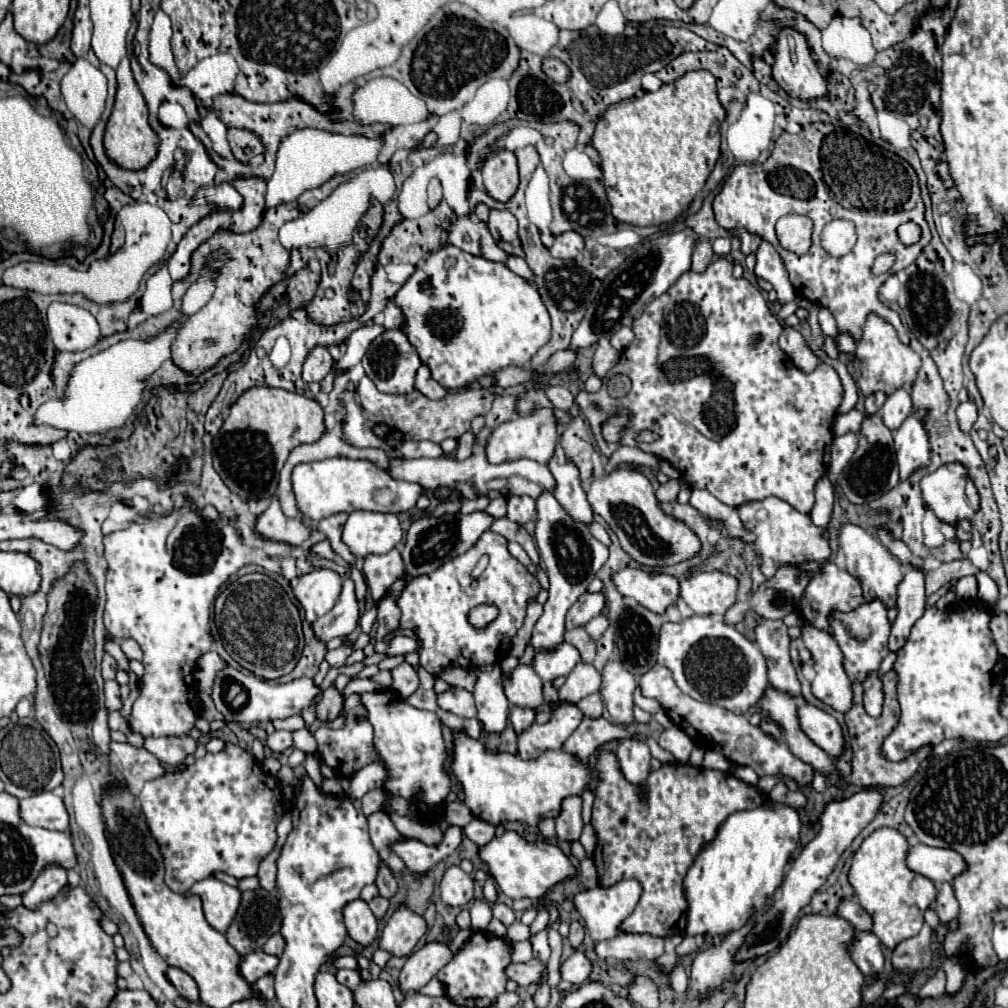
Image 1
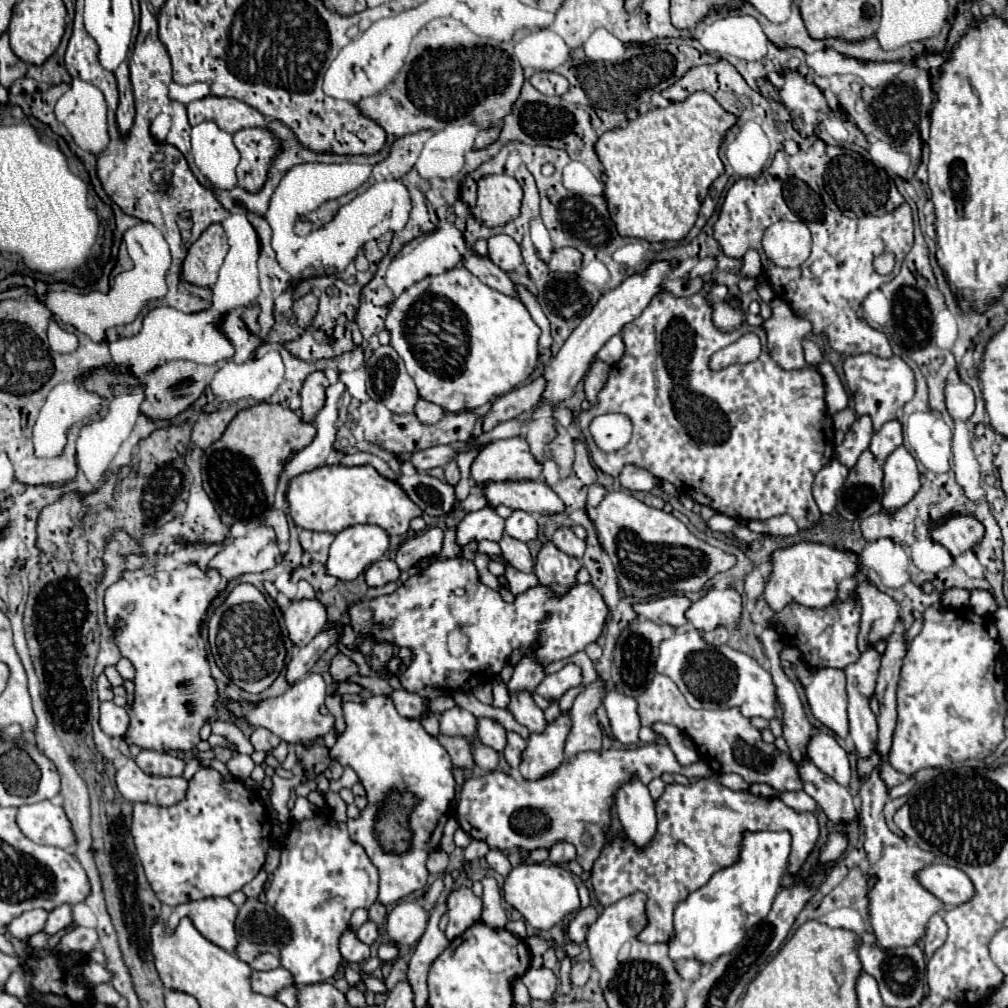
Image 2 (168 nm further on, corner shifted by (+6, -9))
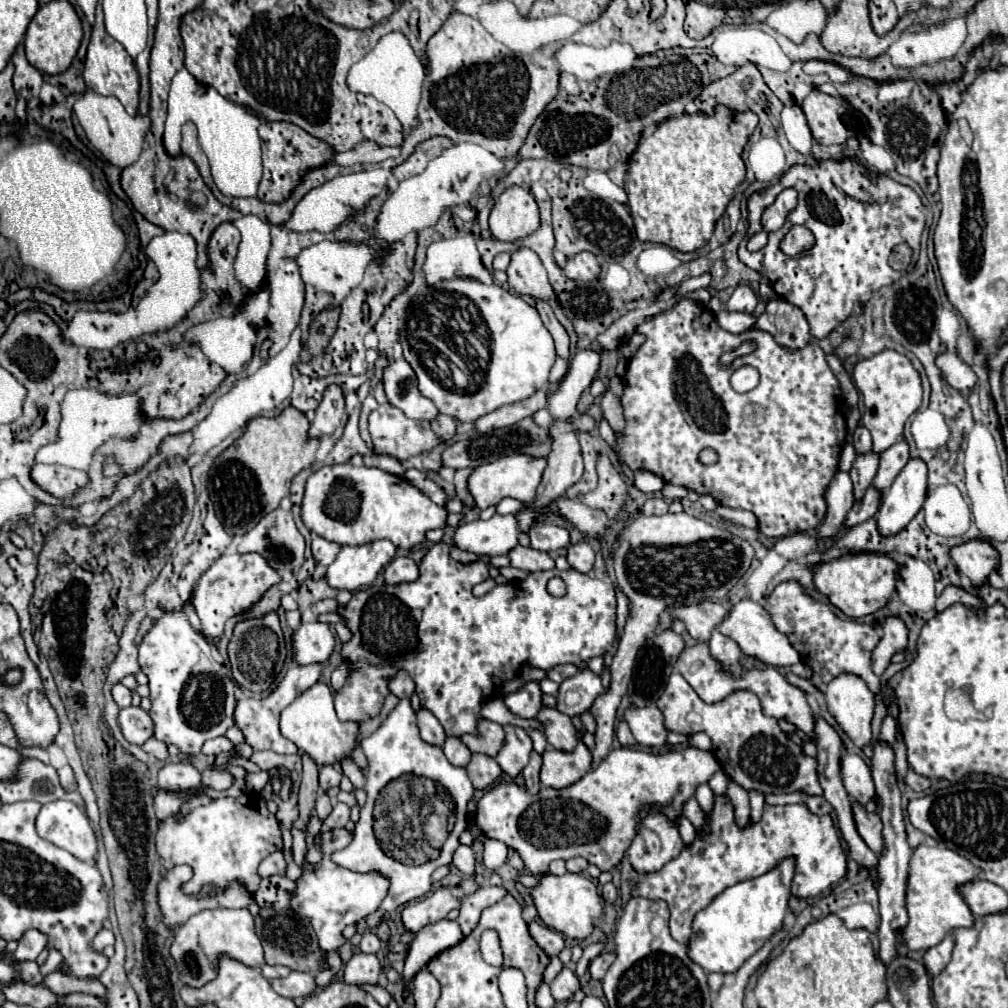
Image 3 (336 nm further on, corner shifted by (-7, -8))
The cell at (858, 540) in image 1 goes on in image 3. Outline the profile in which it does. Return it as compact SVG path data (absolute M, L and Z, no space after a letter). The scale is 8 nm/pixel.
M886 617L882 623L882 639L872 651L872 669L876 675L882 675L886 667L890 665L890 657L896 651L906 649L906 639L908 639L908 629L900 617Z

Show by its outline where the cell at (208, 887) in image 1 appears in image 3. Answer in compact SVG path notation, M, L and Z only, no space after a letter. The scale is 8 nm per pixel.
M204 909L192 915L178 927L170 953L178 963L182 981L192 987L202 987L216 977L216 961L220 955L228 955L248 967L260 967L264 963L262 943L254 933L254 917L248 909Z

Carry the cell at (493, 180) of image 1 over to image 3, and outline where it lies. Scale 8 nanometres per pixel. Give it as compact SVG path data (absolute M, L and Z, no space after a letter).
M508 187L490 211L490 231L494 239L516 241L534 233L540 225L538 205L524 187Z

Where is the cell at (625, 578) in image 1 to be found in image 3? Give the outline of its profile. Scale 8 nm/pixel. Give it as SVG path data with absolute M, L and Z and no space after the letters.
M702 601L696 605L682 605L672 611L676 619L680 619L686 627L686 631L698 639L708 641L712 629L726 617L726 607L722 603Z

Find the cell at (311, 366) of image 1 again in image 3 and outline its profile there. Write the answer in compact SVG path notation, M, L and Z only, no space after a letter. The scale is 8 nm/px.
M328 385L322 401L316 409L316 417L310 425L310 437L324 437L324 435L332 435L344 417L344 393L340 391L338 385Z

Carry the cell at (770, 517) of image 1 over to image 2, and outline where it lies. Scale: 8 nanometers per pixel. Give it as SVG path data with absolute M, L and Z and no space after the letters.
M799 542L789 548L773 552L773 572L765 584L765 600L773 610L781 610L791 602L809 608L825 608L837 598L839 582L855 576L857 572L859 564L853 554L845 554L843 550L825 544Z

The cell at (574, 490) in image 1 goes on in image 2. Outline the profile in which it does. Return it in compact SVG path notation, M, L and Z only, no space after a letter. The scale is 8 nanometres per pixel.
M567 526L559 528L559 530L553 534L553 544L555 544L561 552L565 552L565 554L569 554L569 556L573 556L573 558L581 558L583 552L585 552L585 542L579 540Z

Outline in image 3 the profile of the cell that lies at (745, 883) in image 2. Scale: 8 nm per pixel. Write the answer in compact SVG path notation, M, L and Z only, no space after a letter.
M784 857L772 871L756 879L740 881L716 895L712 903L698 911L692 921L688 957L708 973L734 973L782 925L788 909L794 867L796 857Z

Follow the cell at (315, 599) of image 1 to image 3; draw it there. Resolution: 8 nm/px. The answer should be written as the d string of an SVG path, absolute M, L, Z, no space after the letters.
M312 621L312 623L300 623L300 627L294 633L294 659L296 663L326 663L330 653L334 649L334 635L328 627L328 623Z

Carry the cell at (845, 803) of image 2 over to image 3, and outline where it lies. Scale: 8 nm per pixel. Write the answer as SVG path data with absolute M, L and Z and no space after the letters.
M852 801L852 813L854 813L854 821L856 821L856 829L860 833L860 837L866 841L866 845L880 853L882 851L882 823L880 817L876 813L866 811L866 807L858 801Z

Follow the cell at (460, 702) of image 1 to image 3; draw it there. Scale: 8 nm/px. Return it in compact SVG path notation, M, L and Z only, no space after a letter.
M480 719L478 721L478 733L476 735L462 735L462 743L472 753L484 753L484 755L496 757L502 743L504 743L502 725L488 721L488 719Z

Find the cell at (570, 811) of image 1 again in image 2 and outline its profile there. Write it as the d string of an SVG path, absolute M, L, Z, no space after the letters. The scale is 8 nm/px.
M559 842L549 850L549 862L551 864L567 864L575 858L575 846L567 842Z

